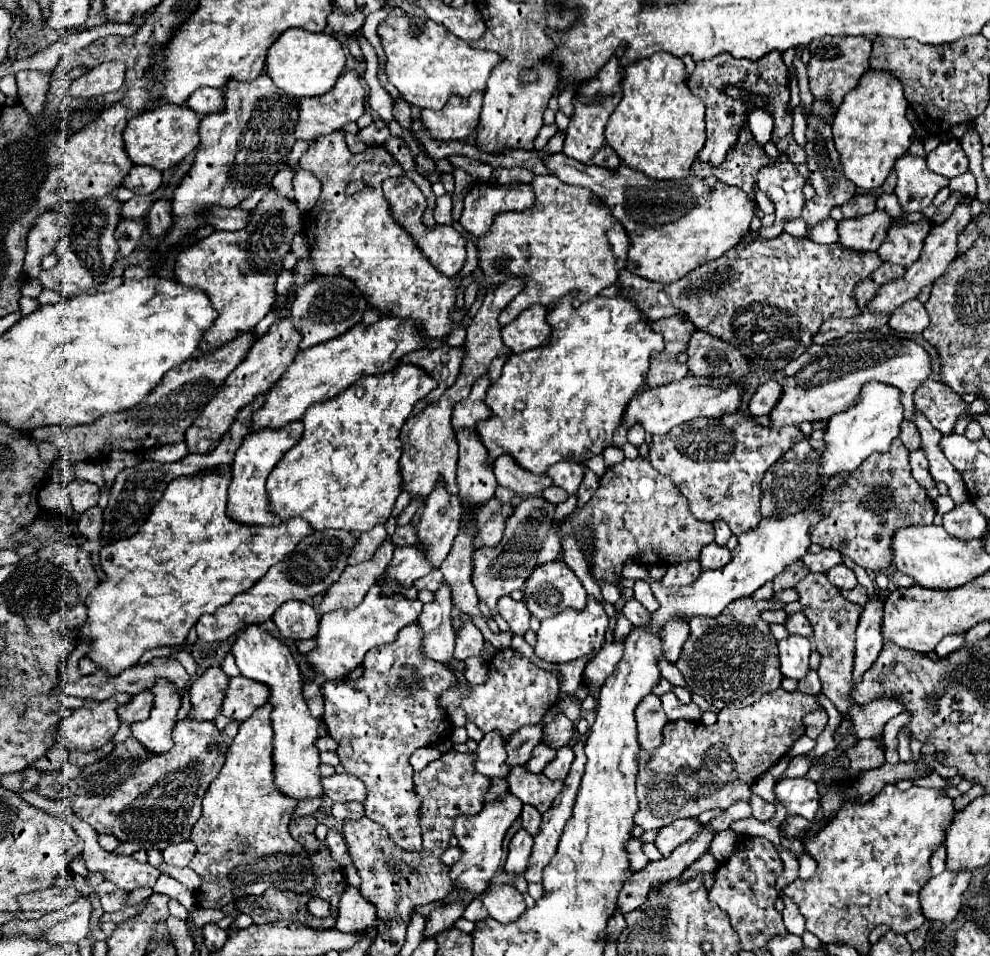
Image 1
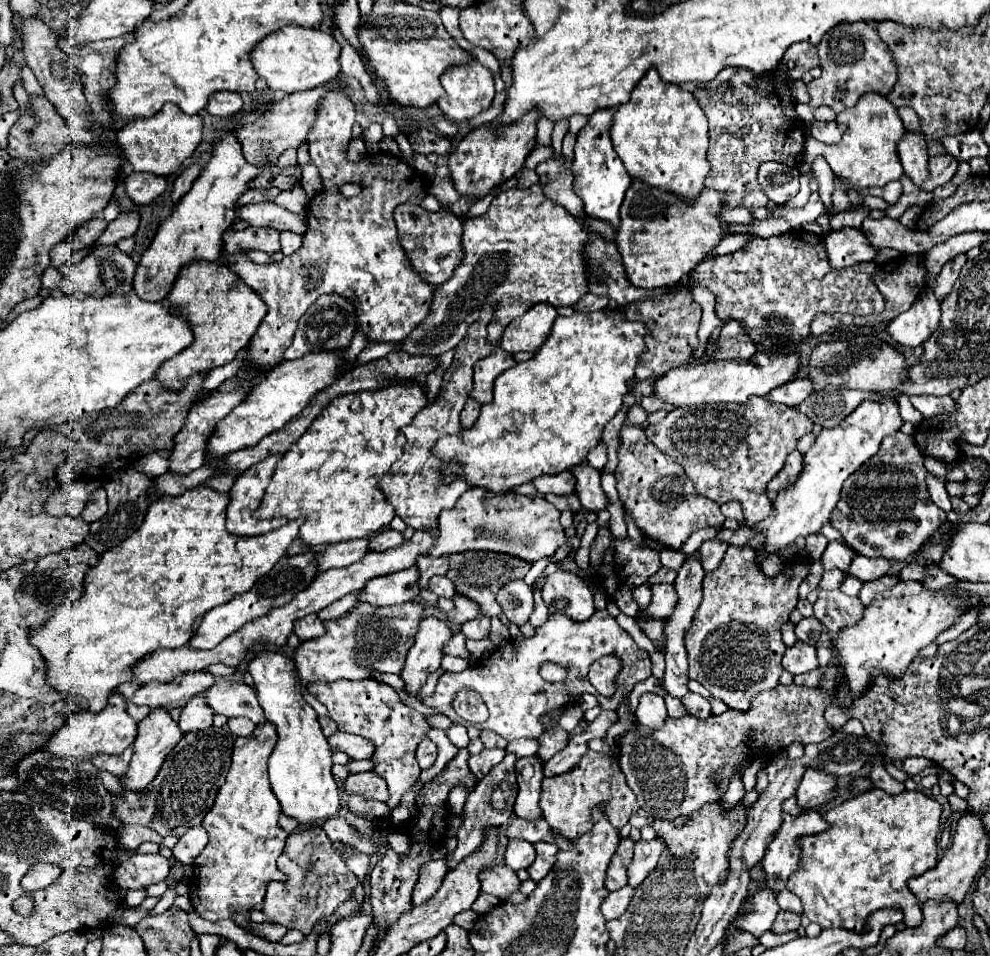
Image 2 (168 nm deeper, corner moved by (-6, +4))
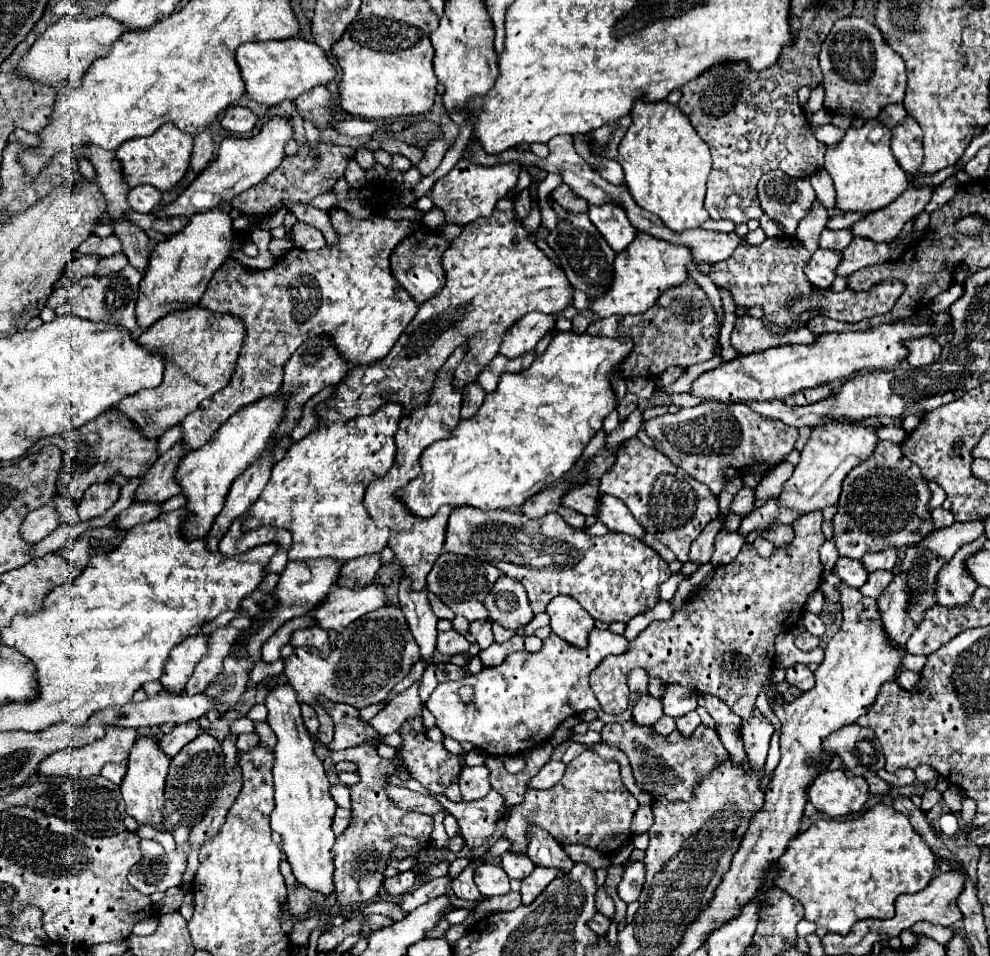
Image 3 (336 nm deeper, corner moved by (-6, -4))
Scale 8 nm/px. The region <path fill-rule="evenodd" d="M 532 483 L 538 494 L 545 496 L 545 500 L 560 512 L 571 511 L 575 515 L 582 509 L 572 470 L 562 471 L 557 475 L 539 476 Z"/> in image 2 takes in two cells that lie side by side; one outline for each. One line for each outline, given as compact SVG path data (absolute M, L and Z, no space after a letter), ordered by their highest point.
M572 470L562 471L557 475L539 476L532 483L538 494L542 494L542 496L547 496L548 494L576 494L576 479Z
M548 494L545 496L545 500L551 505L554 505L556 509L560 512L571 511L574 515L577 514L581 509L581 502L577 497L577 494L567 494L567 495L555 495Z

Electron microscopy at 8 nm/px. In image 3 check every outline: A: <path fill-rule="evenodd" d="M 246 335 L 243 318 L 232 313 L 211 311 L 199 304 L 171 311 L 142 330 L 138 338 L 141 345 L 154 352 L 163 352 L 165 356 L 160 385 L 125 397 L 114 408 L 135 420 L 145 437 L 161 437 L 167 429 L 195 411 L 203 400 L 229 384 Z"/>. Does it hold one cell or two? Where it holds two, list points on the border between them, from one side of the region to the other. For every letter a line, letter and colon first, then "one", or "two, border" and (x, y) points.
A: one

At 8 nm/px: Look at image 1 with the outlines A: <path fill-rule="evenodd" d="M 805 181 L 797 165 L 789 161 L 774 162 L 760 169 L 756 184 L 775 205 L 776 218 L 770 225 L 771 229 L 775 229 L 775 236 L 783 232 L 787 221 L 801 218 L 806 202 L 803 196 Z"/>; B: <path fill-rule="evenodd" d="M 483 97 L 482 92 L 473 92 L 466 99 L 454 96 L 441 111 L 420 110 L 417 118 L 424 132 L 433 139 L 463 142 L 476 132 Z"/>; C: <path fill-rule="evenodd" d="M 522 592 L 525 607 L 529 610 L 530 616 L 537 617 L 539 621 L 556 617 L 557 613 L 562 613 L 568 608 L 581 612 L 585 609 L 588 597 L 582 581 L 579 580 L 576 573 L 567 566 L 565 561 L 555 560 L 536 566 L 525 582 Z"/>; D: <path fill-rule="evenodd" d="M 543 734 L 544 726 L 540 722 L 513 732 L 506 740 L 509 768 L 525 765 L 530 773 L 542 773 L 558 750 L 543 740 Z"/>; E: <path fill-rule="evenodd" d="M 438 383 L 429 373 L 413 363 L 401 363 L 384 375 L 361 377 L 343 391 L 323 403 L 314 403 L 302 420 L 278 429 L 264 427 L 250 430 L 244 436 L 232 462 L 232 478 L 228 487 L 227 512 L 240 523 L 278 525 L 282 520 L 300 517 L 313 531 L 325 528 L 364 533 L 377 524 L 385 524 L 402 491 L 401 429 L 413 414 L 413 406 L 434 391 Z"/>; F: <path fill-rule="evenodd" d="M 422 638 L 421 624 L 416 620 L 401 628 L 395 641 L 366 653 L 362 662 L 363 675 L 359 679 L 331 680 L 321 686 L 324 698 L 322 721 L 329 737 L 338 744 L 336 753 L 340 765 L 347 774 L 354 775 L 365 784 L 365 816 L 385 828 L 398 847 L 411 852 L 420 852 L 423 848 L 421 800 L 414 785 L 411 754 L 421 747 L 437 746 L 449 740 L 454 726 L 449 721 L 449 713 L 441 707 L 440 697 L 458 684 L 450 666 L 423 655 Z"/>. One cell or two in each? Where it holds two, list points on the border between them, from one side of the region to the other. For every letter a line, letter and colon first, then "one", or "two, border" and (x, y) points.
A: one
B: one
C: one
D: two, border (542, 740), (532, 749), (531, 756), (525, 764)
E: two, border (302, 420), (303, 432), (300, 439), (277, 461), (265, 482), (269, 507), (281, 520)
F: one

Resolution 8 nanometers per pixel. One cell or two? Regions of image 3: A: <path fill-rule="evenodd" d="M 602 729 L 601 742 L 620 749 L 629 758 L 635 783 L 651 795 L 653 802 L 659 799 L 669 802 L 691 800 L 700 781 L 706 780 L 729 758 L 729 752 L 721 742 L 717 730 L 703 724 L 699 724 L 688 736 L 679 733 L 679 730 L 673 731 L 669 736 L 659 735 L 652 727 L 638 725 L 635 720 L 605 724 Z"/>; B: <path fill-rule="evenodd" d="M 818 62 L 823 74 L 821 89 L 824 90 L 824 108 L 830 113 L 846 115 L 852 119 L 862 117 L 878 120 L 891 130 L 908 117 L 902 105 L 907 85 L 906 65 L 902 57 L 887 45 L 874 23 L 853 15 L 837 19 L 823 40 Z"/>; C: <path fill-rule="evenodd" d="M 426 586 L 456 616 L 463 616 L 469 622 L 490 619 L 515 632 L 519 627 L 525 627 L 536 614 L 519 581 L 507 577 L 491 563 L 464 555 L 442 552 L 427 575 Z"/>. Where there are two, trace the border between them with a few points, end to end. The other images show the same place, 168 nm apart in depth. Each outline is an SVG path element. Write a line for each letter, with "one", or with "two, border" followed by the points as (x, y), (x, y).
A: one
B: two, border (901, 103), (893, 102), (888, 104), (875, 117), (876, 119)
C: two, border (503, 575), (494, 583), (483, 601), (489, 618)

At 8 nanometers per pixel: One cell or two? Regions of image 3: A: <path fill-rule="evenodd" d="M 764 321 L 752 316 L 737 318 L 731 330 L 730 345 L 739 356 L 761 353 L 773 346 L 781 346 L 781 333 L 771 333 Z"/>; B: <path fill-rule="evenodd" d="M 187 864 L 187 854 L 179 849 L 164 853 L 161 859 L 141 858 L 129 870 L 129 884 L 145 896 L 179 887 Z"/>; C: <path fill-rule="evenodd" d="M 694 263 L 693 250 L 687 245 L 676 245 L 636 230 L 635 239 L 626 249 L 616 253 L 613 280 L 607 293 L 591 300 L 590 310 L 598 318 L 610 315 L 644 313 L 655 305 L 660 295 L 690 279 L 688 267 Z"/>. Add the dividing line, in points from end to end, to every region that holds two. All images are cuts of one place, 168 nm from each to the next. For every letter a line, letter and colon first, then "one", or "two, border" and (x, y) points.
A: one
B: one
C: one

